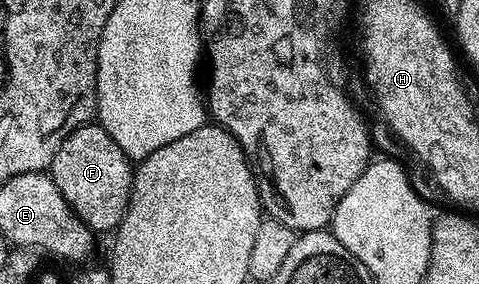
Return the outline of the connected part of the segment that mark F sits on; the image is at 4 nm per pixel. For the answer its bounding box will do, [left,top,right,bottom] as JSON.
[49,124,133,232]

